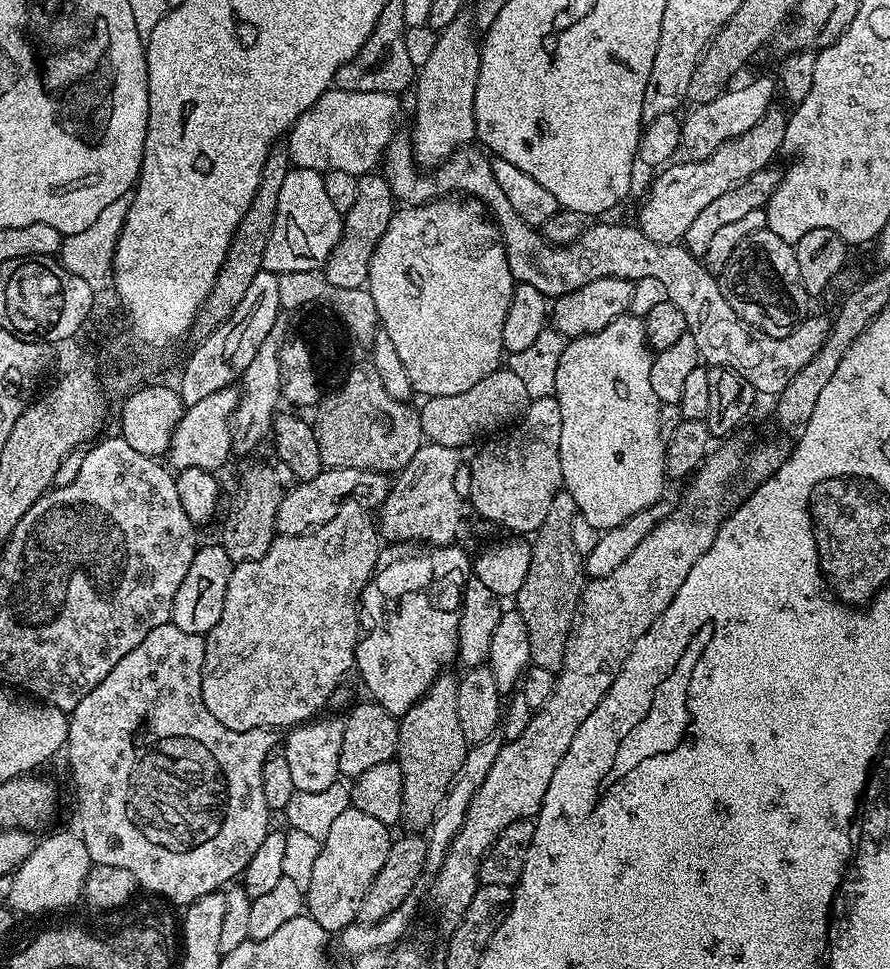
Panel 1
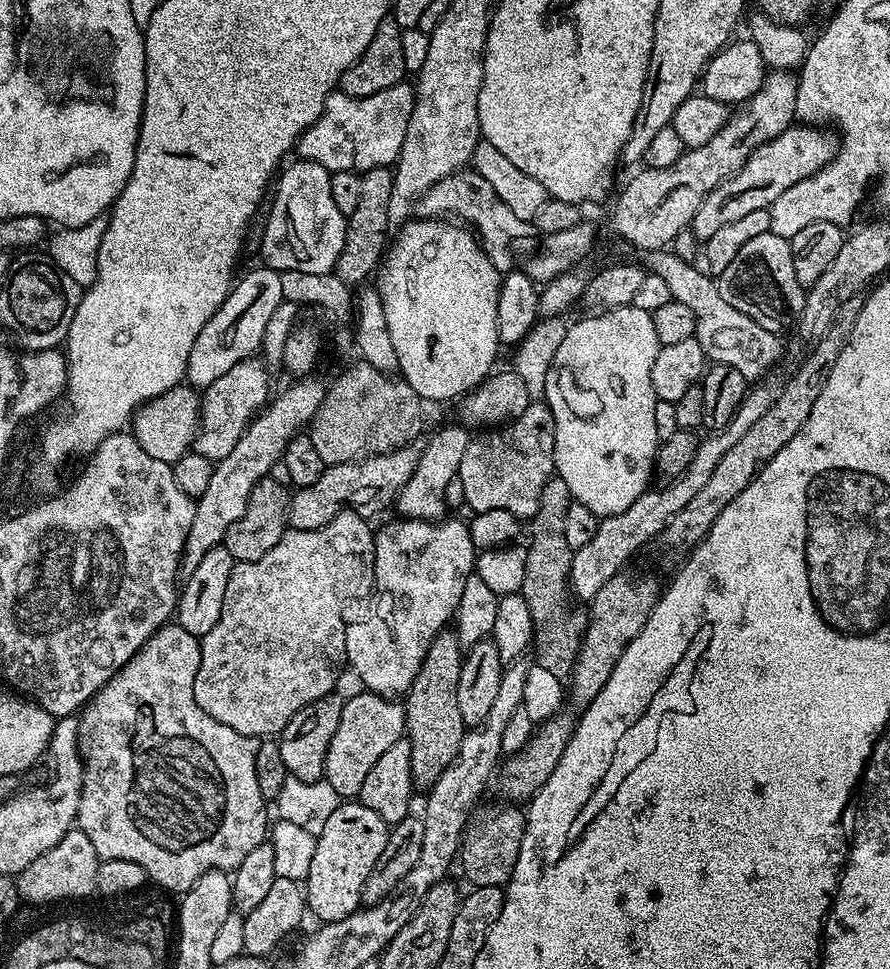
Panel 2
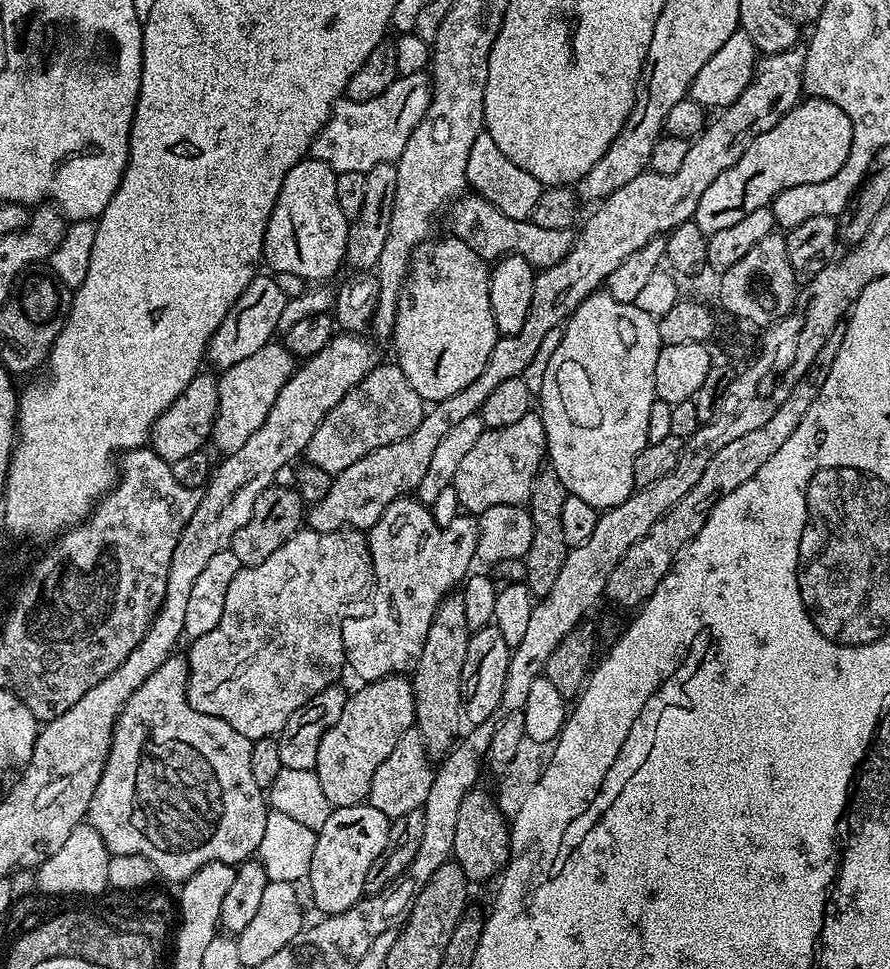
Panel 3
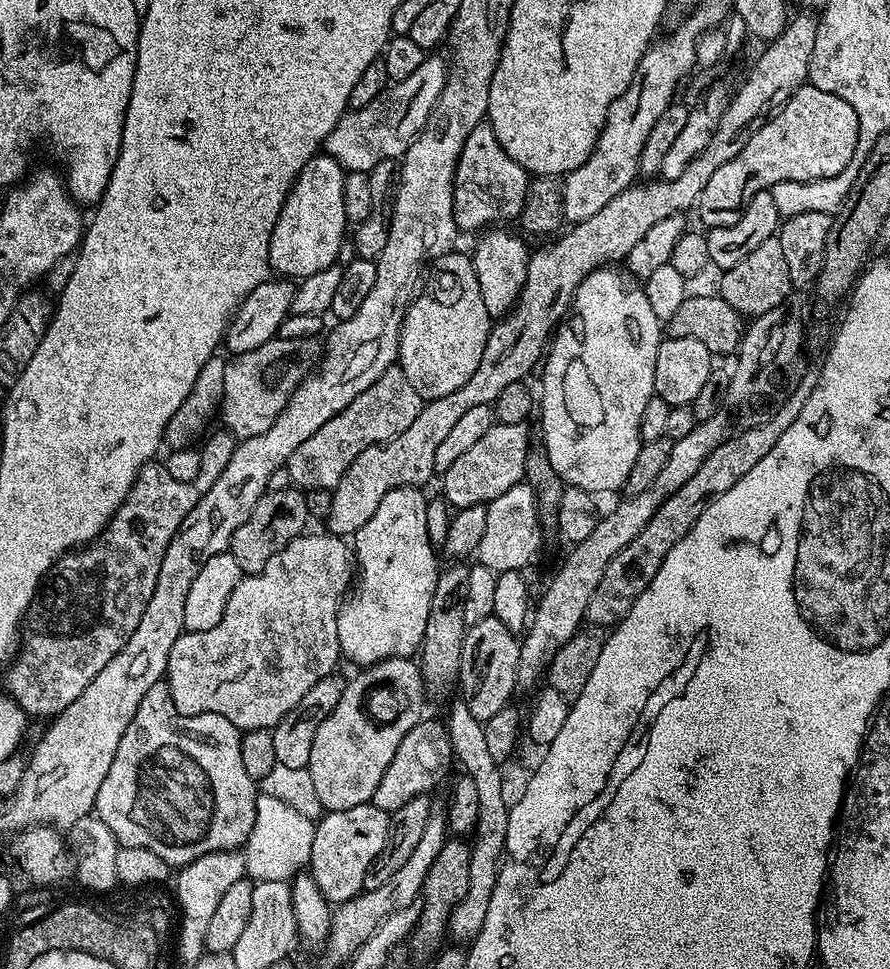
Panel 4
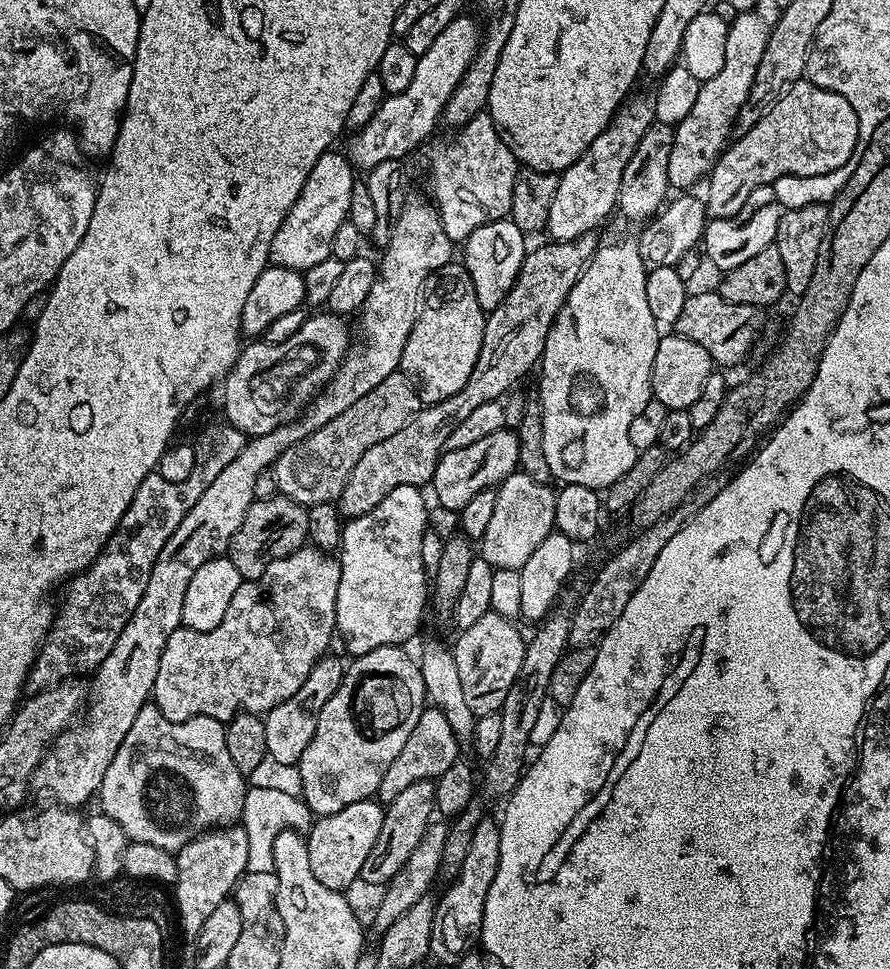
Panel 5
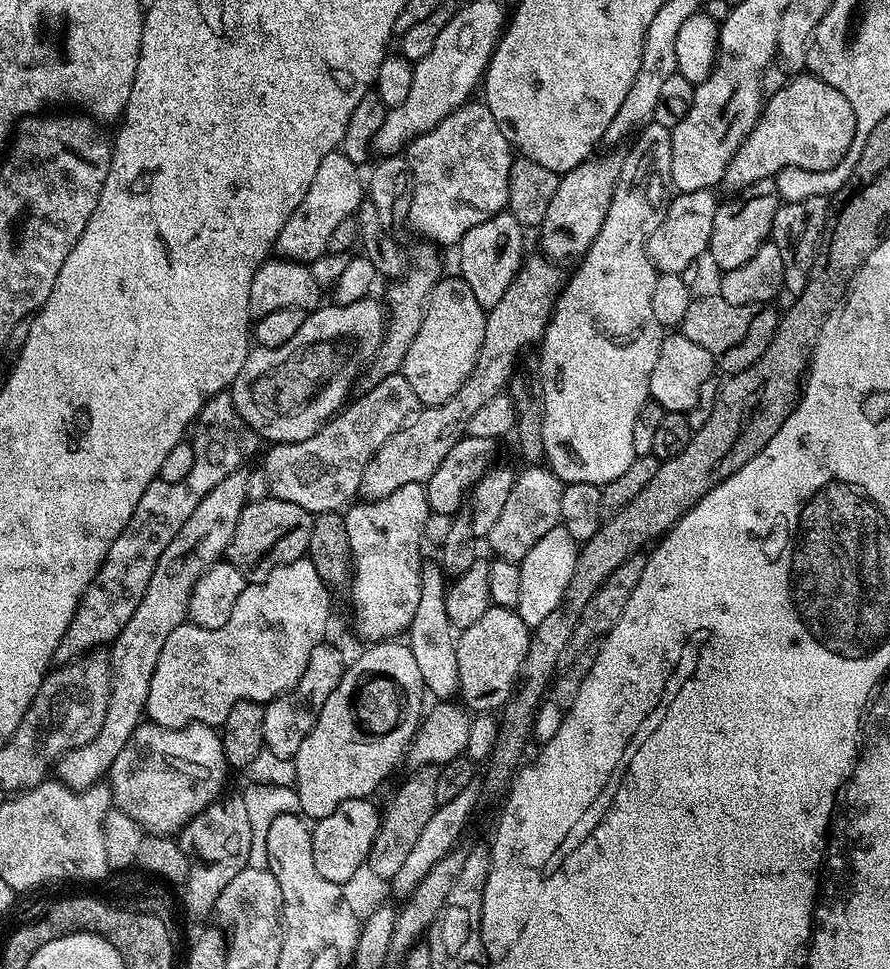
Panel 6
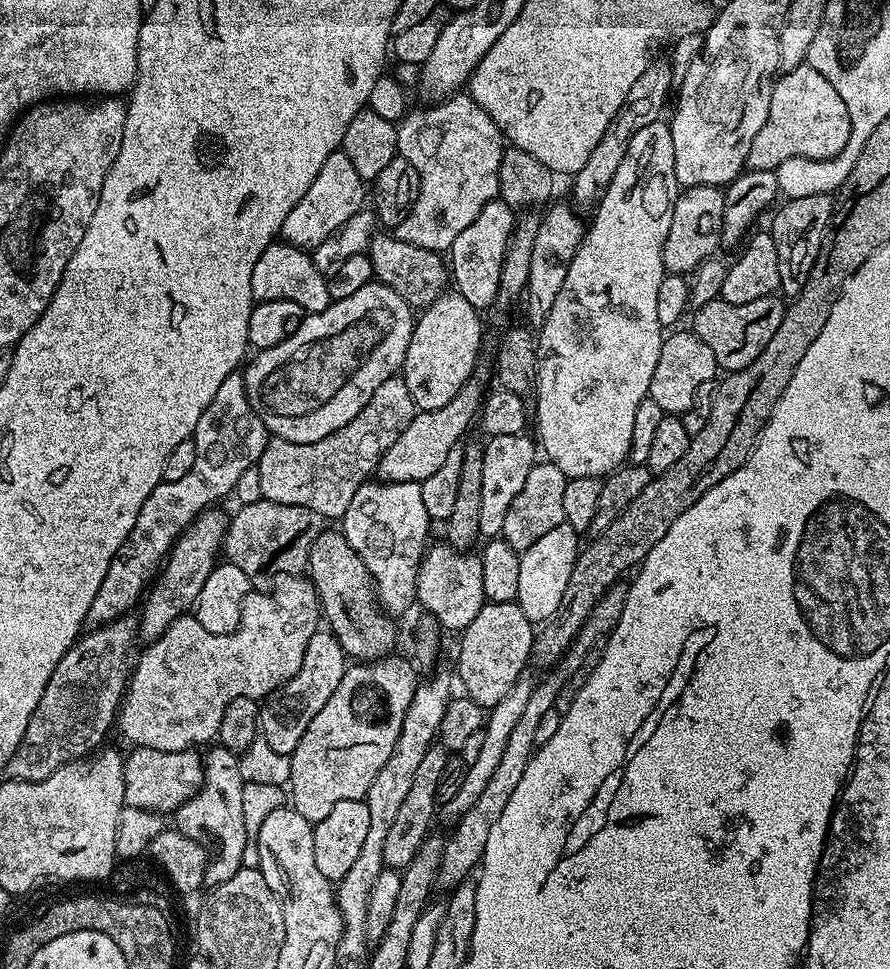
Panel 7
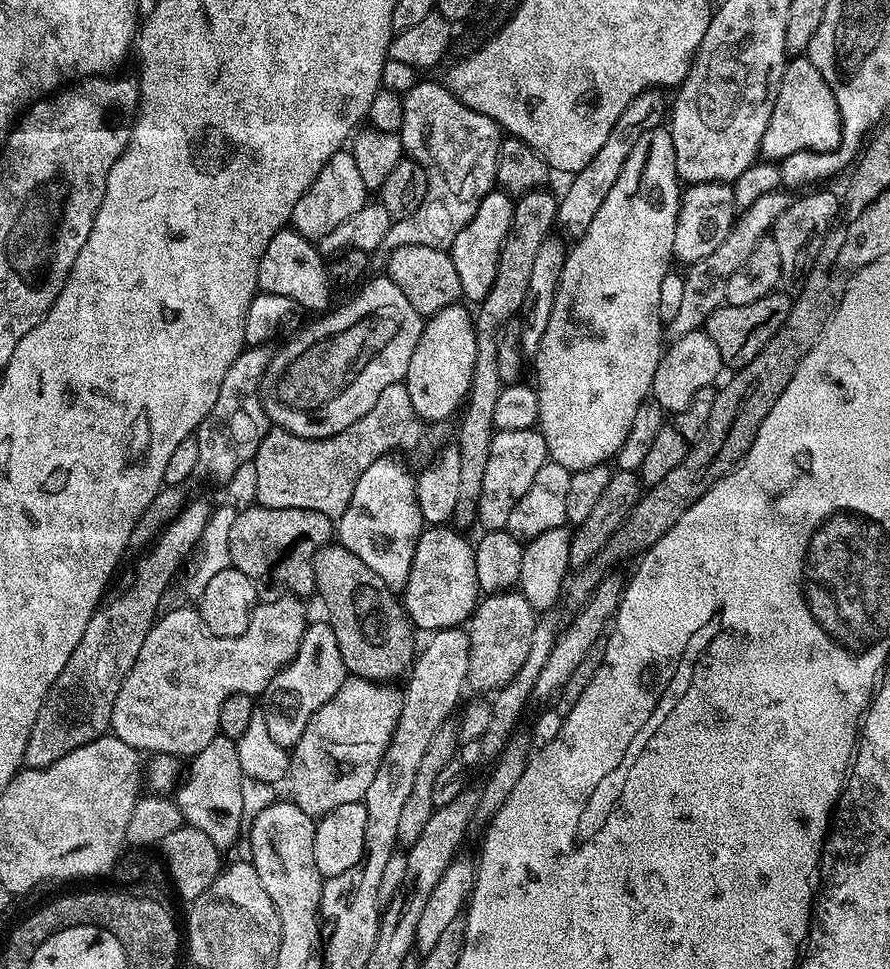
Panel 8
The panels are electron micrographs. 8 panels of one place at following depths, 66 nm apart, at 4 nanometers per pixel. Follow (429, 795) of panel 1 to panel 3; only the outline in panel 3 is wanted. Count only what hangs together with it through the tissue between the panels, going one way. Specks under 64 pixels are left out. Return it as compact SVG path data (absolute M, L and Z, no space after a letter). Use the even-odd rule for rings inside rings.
M453 590L442 598L434 612L434 622L430 622L430 630L426 633L426 646L422 646L422 654L410 676L416 707L414 726L422 734L428 755L432 758L447 756L462 732L460 683L469 635L463 591Z

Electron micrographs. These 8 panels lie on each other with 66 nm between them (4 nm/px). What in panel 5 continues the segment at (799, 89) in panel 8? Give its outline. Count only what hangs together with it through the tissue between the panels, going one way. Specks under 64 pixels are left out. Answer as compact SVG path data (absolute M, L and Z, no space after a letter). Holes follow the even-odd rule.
M807 78L790 86L788 93L780 100L772 101L770 107L761 115L760 121L749 132L740 132L721 152L716 165L706 177L708 193L702 199L712 218L726 218L738 214L758 186L766 186L783 176L813 176L814 174L830 174L857 155L856 143L860 137L858 130L858 114L854 114L854 106L842 98L842 94L834 94L822 86L814 86Z

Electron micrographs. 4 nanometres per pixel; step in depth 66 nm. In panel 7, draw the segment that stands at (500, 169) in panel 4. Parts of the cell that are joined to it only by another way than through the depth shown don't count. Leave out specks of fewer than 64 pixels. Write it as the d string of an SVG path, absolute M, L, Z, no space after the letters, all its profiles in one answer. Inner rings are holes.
M453 94L441 99L433 108L420 108L409 111L399 121L396 129L396 150L399 159L408 160L414 170L418 170L420 189L414 202L414 210L406 214L406 219L394 229L396 239L410 246L422 246L431 252L447 253L451 249L454 238L482 214L482 206L497 199L500 194L498 170L502 166L502 154L506 141L500 127L492 121L490 114L478 106L467 94Z

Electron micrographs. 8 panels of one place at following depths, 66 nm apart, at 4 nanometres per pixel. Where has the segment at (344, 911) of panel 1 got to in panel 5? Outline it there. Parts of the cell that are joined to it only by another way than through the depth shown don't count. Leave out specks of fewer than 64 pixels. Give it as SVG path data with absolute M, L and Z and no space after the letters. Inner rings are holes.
M375 799L354 802L354 806L338 810L338 814L319 817L306 836L314 878L335 892L344 892L355 880L359 881L366 858L370 858L380 837L383 821L384 808Z

